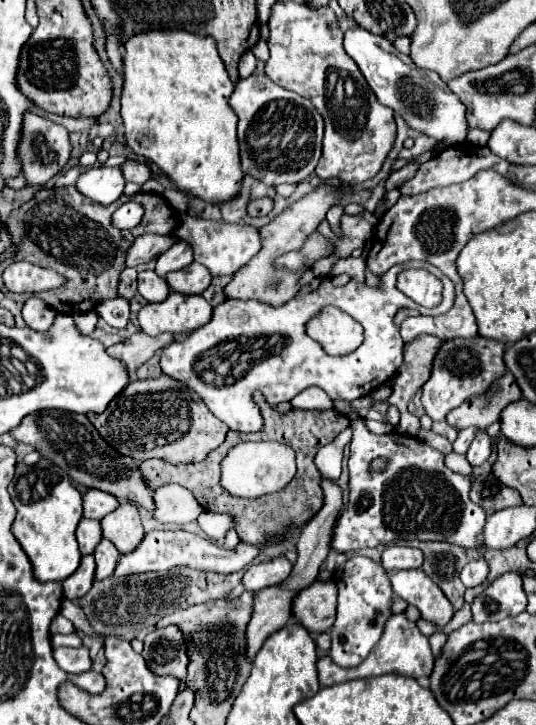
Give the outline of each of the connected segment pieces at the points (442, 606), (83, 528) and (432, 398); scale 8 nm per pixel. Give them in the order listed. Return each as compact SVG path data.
M421 568L417 570L397 570L389 574L393 592L401 596L407 604L419 608L421 618L433 622L435 626L443 628L453 618L455 610L451 602L445 598L441 588L425 576Z
M83 518L77 526L77 542L79 542L79 552L91 554L95 550L95 546L101 540L101 524L97 520L87 520Z
M481 334L473 336L473 340L465 338L445 340L433 360L431 378L421 388L421 404L425 408L425 414L431 420L439 420L445 418L447 412L453 410L455 406L461 406L465 400L485 394L491 388L493 380L499 380L507 372L503 354L505 354L505 344L489 340Z

